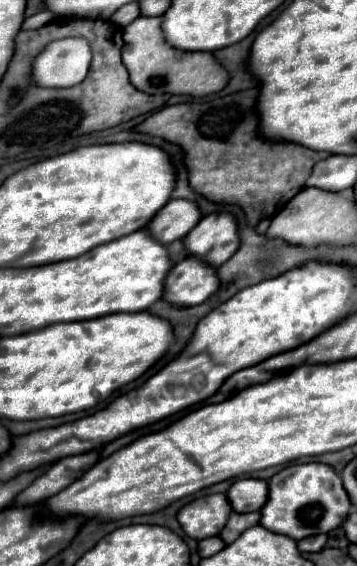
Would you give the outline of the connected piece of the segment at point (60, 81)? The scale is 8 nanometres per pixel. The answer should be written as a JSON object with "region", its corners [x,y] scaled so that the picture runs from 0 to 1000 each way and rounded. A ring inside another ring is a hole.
{"region":[[[188,65],[137,76],[87,115],[87,143],[104,154],[204,154],[227,147],[255,115],[255,80],[232,65]]]}

